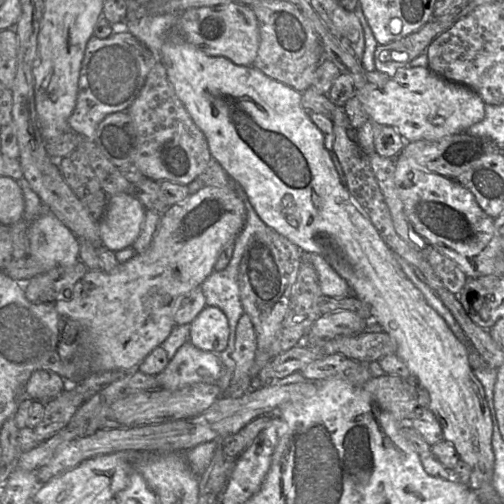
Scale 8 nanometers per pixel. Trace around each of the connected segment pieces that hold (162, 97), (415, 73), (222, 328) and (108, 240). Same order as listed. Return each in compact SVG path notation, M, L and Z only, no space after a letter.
M156 61L153 68L149 71L138 96L129 108L123 111L129 113L136 137L133 164L144 177L158 182L168 180L188 185L207 168L212 158L207 140L177 97L173 86L168 80L166 68L162 62Z
M405 67L383 86L368 82L355 95L362 103L368 120L394 127L406 142L435 141L464 132L483 120L485 103L465 85L446 80L429 68Z
M205 306L189 324L188 341L200 350L218 354L229 339L229 324L225 314L215 306Z
M118 193L110 196L105 213L98 222L102 245L113 252L132 246L142 230L145 211L143 204L131 193Z

